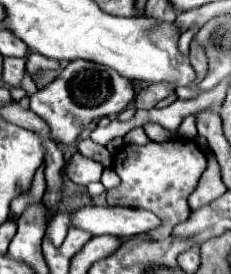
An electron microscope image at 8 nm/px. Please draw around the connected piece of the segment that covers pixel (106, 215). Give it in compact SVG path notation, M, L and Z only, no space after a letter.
M90 206L72 212L70 226L88 230L94 236L112 234L118 238L132 238L138 234L148 234L158 228L162 220L142 208L124 208L124 206Z

